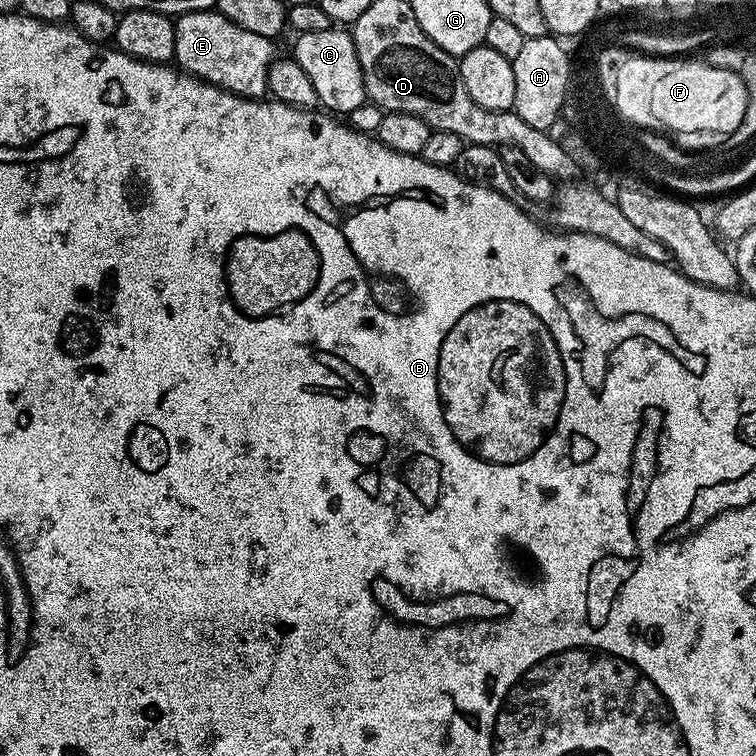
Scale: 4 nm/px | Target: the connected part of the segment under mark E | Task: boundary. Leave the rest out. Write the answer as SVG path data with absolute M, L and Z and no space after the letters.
M215 10L183 12L181 16L175 17L174 23L175 63L189 76L239 96L260 98L267 93L268 71L278 56L272 45L275 43L269 37L242 30L242 26L230 22L230 18Z

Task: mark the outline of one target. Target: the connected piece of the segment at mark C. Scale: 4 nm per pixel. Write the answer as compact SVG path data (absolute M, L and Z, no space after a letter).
M340 26L318 30L315 34L299 34L295 37L291 55L302 66L303 72L310 77L314 91L318 93L320 104L329 113L347 114L366 103L368 95L364 89L364 79L360 63L356 57L356 47L351 31Z

